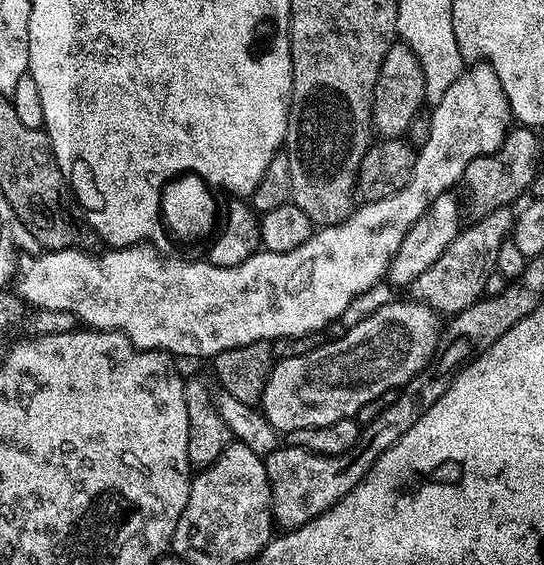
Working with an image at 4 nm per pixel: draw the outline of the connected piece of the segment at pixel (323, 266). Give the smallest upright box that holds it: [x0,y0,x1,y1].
[19,61,511,357]

